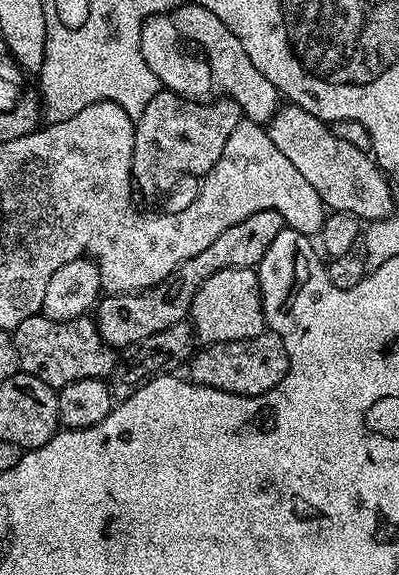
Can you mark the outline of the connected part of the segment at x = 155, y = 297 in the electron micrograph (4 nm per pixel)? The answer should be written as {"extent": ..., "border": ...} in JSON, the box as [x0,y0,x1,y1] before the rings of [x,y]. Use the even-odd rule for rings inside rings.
{"extent":[93,209,285,351],"border":[[[266,209],[257,211],[257,215],[249,215],[249,219],[241,219],[241,223],[233,223],[233,227],[225,227],[222,235],[217,235],[214,243],[209,243],[201,255],[193,255],[185,263],[177,267],[161,283],[152,289],[140,293],[112,293],[104,296],[93,310],[93,320],[101,339],[116,351],[128,349],[133,343],[141,343],[141,339],[149,339],[149,335],[157,335],[157,331],[165,331],[177,323],[187,321],[191,312],[193,295],[209,279],[209,275],[217,275],[217,271],[226,269],[249,269],[258,266],[259,261],[269,251],[269,243],[281,235],[285,228],[281,215],[277,211]]]}

